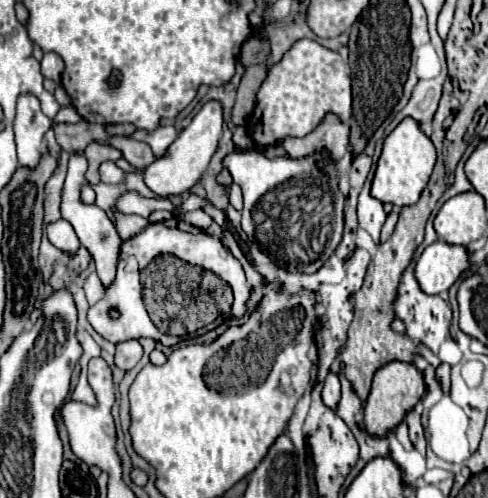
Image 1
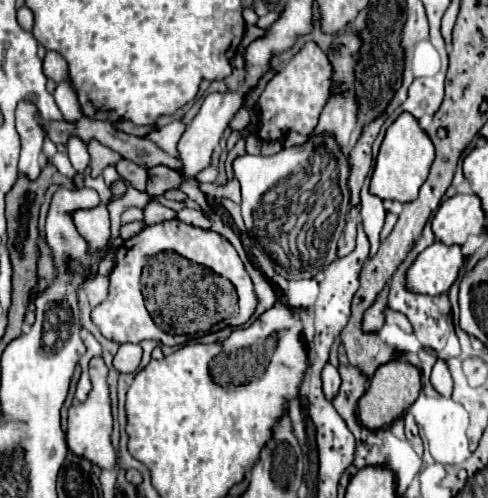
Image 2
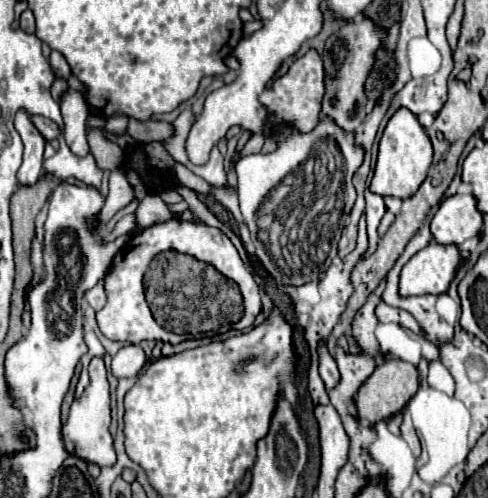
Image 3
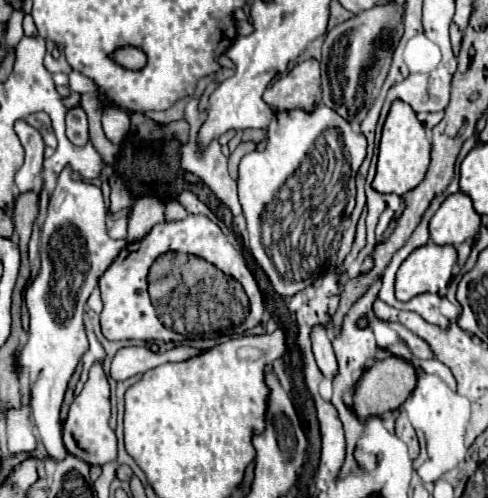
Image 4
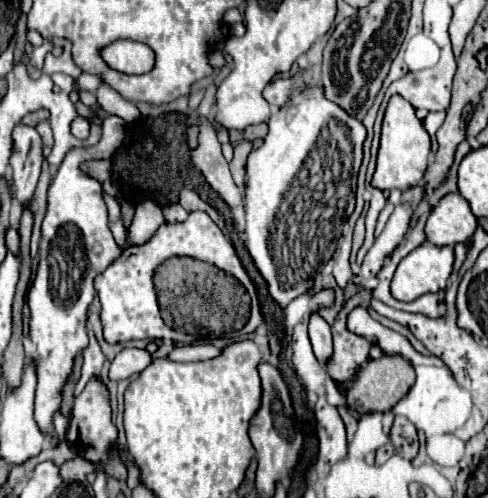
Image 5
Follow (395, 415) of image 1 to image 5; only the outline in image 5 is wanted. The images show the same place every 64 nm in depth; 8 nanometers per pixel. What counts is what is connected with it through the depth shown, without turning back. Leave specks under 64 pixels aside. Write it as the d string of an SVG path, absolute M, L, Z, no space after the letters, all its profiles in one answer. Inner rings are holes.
M384 354L376 360L364 362L358 368L358 372L356 372L356 376L354 376L354 380L346 392L346 402L358 414L386 412L406 396L406 392L414 384L414 378L416 378L414 368L408 360L404 360L400 354Z

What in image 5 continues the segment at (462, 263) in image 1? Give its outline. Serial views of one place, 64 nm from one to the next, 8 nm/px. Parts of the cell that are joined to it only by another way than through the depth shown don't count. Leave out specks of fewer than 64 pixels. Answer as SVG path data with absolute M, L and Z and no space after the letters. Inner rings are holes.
M424 242L400 260L400 264L394 272L392 284L390 284L390 292L396 300L402 300L402 302L412 302L412 300L420 298L422 294L438 292L446 286L446 280L452 274L452 264L454 264L452 246L434 246L430 242Z

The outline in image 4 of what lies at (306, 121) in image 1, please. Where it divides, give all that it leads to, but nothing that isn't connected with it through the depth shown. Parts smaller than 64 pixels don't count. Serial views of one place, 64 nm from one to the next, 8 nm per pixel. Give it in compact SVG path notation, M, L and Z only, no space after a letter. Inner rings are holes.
M306 60L294 66L294 70L278 78L264 92L264 102L274 110L304 108L312 110L320 98L320 64Z

